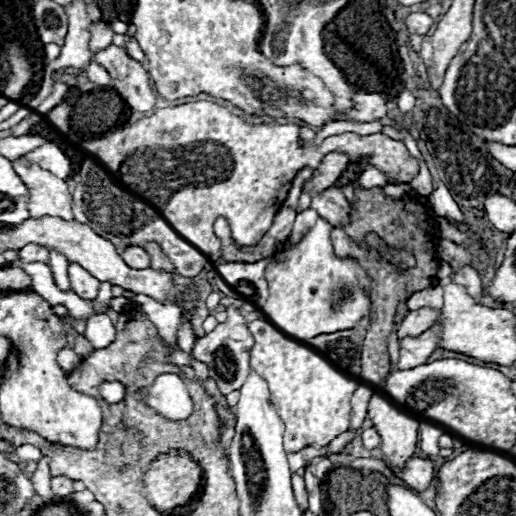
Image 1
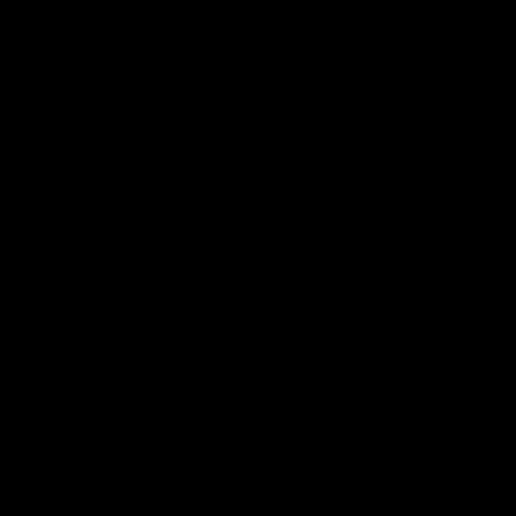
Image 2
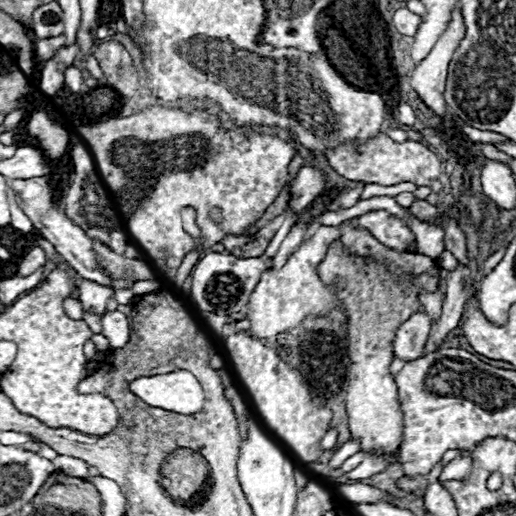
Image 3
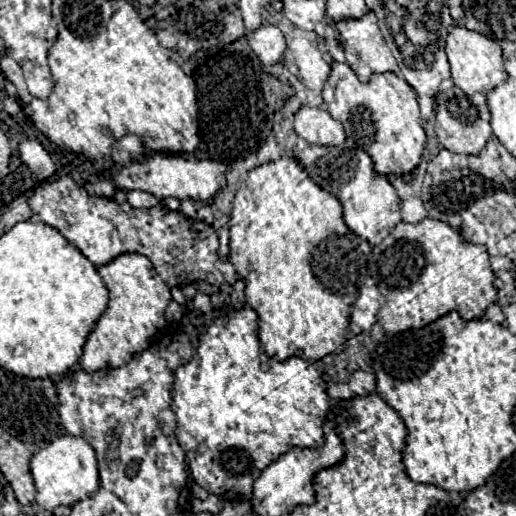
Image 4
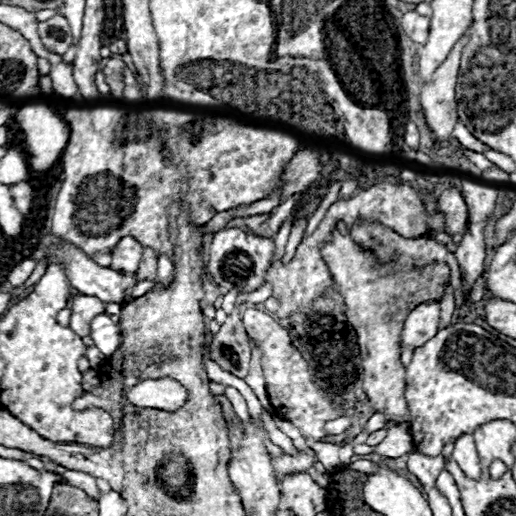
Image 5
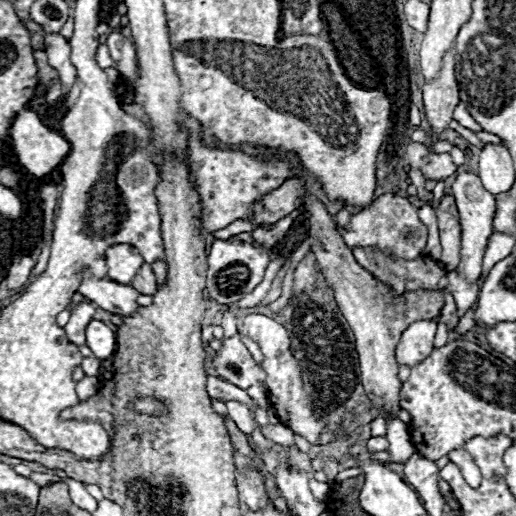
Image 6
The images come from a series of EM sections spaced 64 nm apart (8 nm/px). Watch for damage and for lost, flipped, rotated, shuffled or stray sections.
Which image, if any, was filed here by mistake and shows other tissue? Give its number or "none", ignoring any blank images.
4

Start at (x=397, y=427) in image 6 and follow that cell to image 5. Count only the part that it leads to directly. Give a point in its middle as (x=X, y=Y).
(x=399, y=442)

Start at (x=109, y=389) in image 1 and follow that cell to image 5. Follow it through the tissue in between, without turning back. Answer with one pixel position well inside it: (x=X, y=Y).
(x=162, y=394)

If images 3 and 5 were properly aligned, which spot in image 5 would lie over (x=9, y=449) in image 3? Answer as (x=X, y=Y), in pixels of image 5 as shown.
(x=16, y=465)

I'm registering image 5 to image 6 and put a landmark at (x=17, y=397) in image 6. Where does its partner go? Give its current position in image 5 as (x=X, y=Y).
(x=27, y=395)

